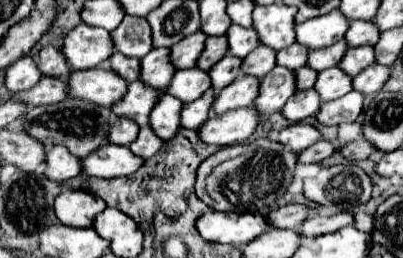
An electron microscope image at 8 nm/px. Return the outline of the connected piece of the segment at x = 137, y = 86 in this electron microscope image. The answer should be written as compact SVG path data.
M139 80L129 82L127 84L127 94L123 96L123 102L115 102L115 106L111 106L111 112L115 116L127 116L133 122L137 122L139 126L147 126L149 124L149 114L155 106L157 98L163 92L165 90L153 90Z

